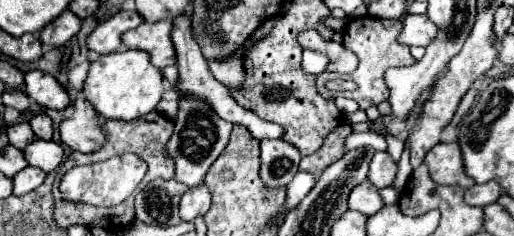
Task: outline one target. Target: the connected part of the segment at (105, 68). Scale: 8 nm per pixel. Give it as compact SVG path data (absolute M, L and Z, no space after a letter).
M120 50L112 54L98 56L90 62L88 78L84 80L82 88L86 100L94 106L100 118L114 118L114 120L134 120L140 118L156 108L162 98L162 72L154 68L148 60L148 54L142 50Z

